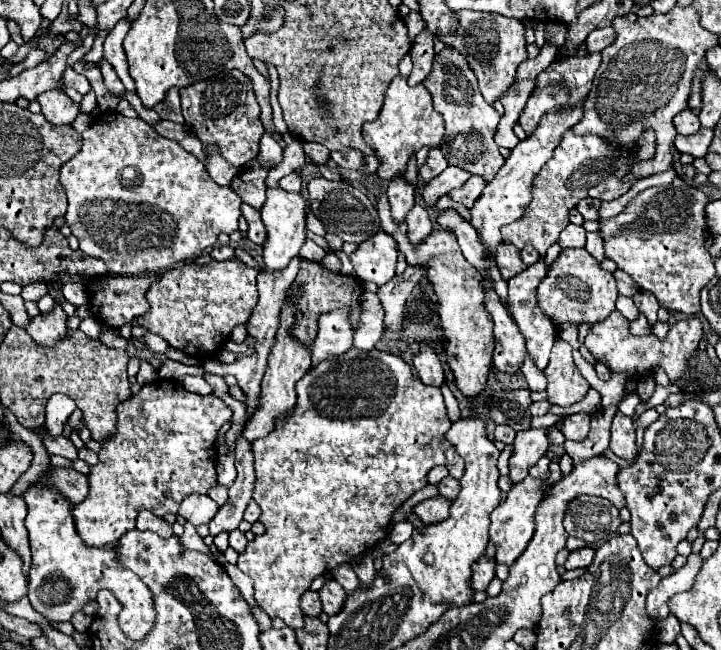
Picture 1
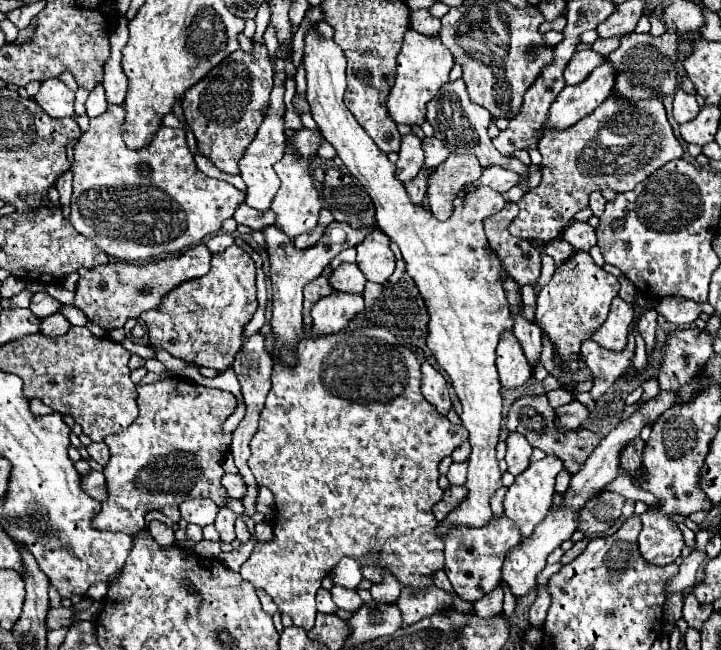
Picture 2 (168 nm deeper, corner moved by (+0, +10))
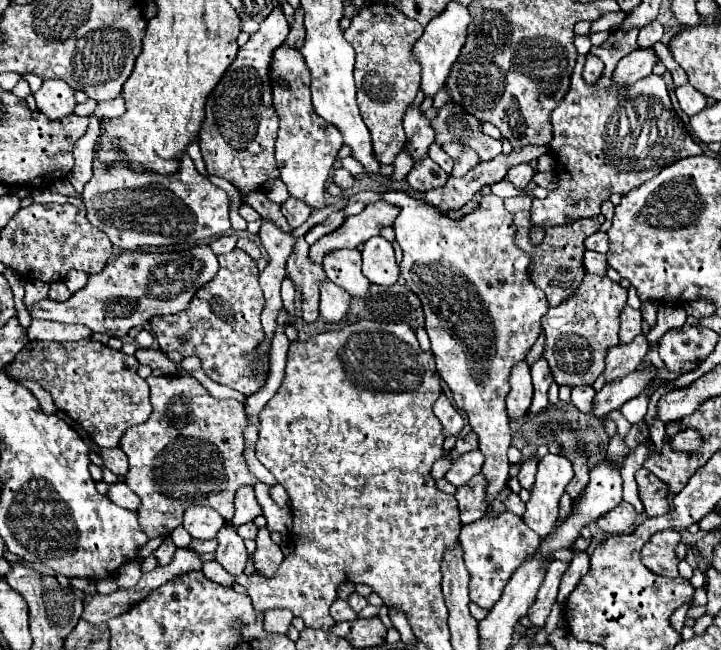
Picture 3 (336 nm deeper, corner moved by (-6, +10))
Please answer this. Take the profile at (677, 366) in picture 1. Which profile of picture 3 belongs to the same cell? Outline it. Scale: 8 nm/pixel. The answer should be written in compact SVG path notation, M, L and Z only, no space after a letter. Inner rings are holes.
M626 306L620 312L620 344L628 344L632 342L634 336L642 334L642 316L640 310L634 310L630 306Z

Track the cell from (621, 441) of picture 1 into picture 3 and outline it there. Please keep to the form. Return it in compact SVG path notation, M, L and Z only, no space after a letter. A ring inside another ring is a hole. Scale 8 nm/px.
M640 468L636 472L636 482L638 482L638 490L640 490L640 500L644 504L646 516L660 516L660 514L668 514L668 502L666 502L666 494L668 494L668 486L664 486L664 482L660 482L660 478L656 478L654 474L648 474L648 470Z

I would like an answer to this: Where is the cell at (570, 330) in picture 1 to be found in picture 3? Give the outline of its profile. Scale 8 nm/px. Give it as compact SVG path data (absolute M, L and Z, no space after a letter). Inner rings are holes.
M642 334L636 336L630 344L620 344L608 350L606 368L604 368L606 384L612 384L612 380L624 378L634 370L638 370L646 352L648 352L648 340Z

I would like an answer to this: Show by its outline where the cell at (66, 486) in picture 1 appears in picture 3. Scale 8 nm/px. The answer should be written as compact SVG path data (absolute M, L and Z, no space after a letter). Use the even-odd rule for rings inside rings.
M122 480L108 486L108 498L126 510L136 510L140 504L140 498L136 494L132 494L132 490Z

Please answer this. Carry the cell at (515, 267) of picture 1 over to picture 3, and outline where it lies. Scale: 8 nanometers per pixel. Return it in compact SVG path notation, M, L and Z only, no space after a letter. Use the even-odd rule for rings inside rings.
M516 212L514 214L514 226L516 226L516 246L520 246L526 254L532 256L532 264L528 266L528 278L530 282L544 290L548 304L550 306L558 306L564 298L572 296L576 292L576 288L582 282L584 276L584 266L582 266L582 254L584 254L584 238L598 232L600 226L604 222L604 216L592 216L592 218L582 218L574 224L566 224L566 226L548 226L546 228L546 236L544 242L540 246L534 246L528 240L528 232L530 232L530 212Z

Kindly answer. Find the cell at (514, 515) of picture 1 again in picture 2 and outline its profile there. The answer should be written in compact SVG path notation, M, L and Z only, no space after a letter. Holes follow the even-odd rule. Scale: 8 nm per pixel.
M546 456L538 462L532 462L528 466L528 470L520 476L516 476L516 482L508 488L506 492L506 500L504 500L504 514L510 516L510 520L514 520L518 524L518 528L522 528L524 536L530 536L536 528L536 524L546 516L548 508L552 506L552 498L554 498L554 480L558 476L558 472L562 470L562 460L556 456Z

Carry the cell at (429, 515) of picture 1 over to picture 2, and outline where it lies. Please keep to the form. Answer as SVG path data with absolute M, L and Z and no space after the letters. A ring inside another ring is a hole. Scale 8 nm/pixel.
M448 486L444 490L442 502L438 502L438 506L434 506L434 516L438 518L438 522L446 520L448 512L456 510L456 506L460 506L460 502L464 498L466 498L466 486Z

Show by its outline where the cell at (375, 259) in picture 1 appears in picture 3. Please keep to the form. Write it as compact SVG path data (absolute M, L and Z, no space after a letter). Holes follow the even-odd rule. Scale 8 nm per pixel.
M374 236L364 244L362 272L372 284L392 286L398 280L400 270L394 260L394 248L388 240L384 240L382 236Z

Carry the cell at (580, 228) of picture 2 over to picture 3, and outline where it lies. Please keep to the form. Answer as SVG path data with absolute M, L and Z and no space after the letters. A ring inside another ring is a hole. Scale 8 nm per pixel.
M606 232L590 234L590 236L584 240L584 246L586 246L586 250L596 250L596 252L600 252L600 254L606 254L606 252L608 252L608 234L606 234Z

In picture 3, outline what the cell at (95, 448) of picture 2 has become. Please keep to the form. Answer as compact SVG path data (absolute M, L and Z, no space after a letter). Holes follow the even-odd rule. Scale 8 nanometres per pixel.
M100 448L98 456L102 458L104 466L108 470L112 470L114 474L118 474L118 476L124 476L126 474L126 470L128 470L128 466L126 466L128 464L128 458L124 456L124 452L120 448Z

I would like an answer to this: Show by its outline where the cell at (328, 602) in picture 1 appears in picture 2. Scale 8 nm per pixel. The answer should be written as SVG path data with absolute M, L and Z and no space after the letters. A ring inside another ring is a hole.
M334 586L334 588L332 588L332 598L334 598L334 602L338 604L338 608L350 610L350 612L362 608L365 604L362 602L362 598L358 596L356 590L348 590L348 588L344 588L344 586Z

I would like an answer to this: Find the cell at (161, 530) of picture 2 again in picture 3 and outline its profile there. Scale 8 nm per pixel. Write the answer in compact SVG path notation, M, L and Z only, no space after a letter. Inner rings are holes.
M166 538L166 540L158 546L158 550L154 552L154 556L158 558L158 564L160 564L160 566L166 566L166 564L170 564L170 560L172 560L174 552L176 552L174 542L172 542L170 538Z

